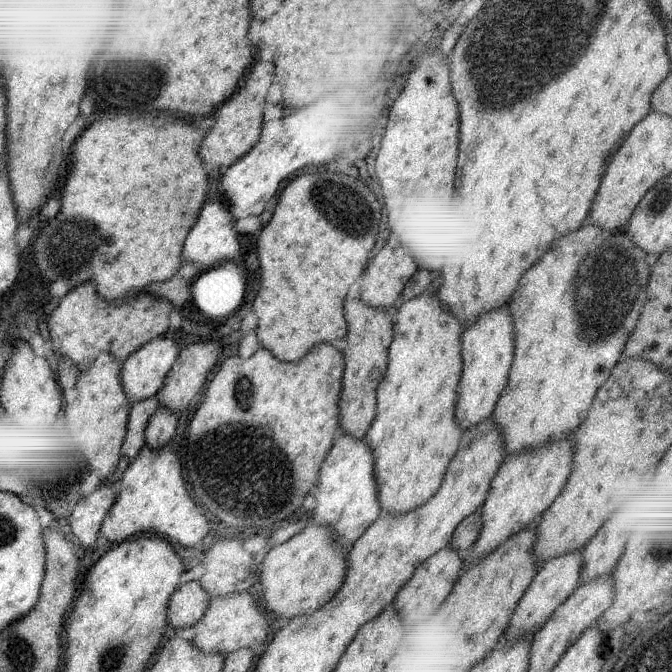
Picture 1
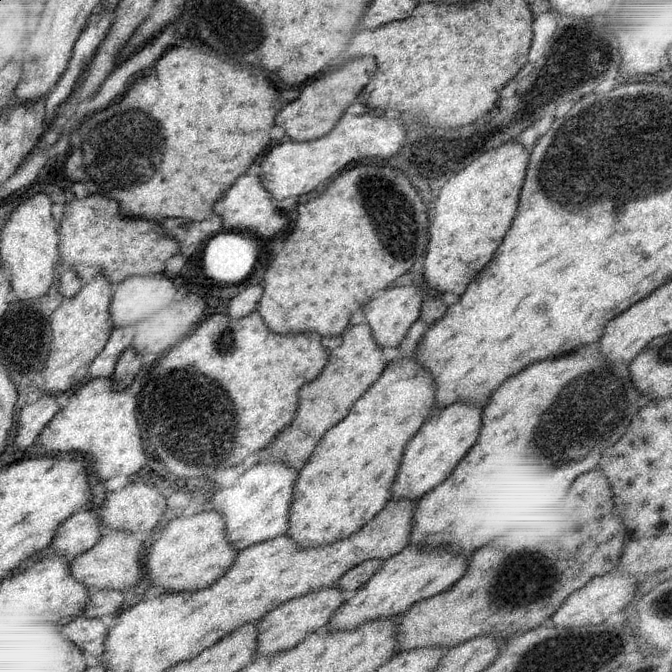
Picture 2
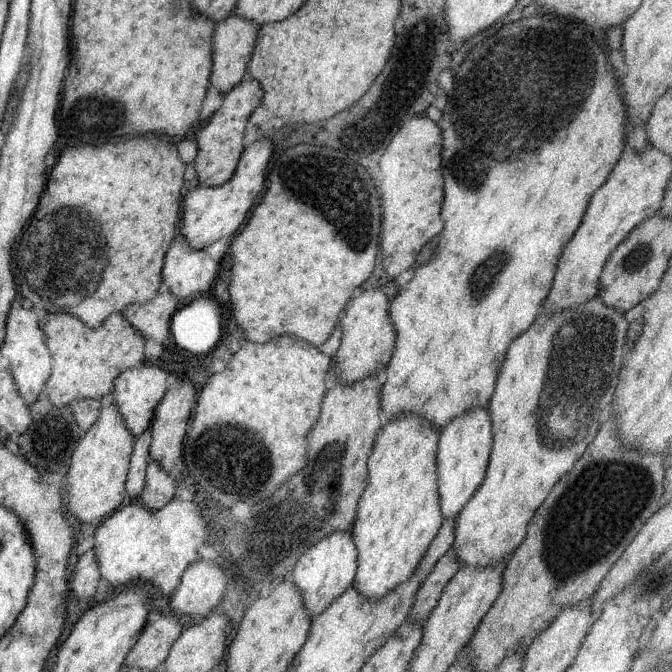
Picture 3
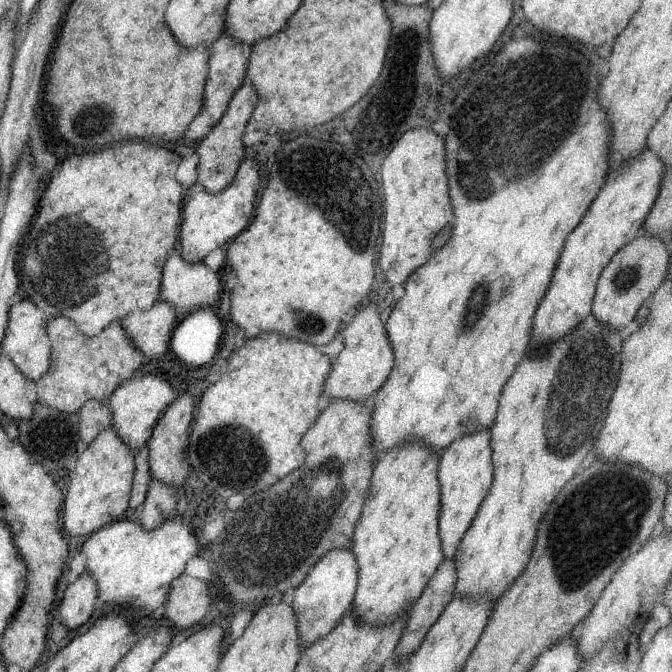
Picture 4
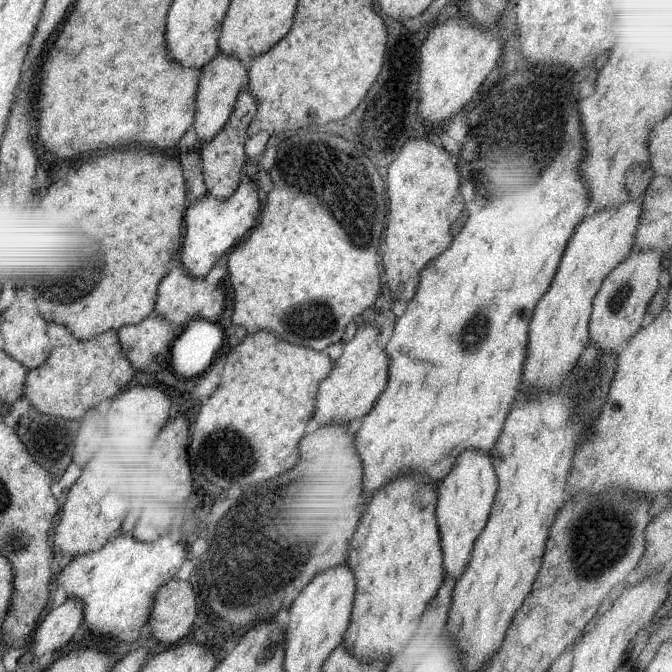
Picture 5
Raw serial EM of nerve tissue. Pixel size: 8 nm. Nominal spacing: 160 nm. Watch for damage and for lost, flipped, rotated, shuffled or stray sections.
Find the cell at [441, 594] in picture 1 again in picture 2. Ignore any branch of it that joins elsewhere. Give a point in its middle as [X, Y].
[289, 625]

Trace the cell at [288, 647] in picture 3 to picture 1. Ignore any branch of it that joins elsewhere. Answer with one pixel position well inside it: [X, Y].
[300, 576]

